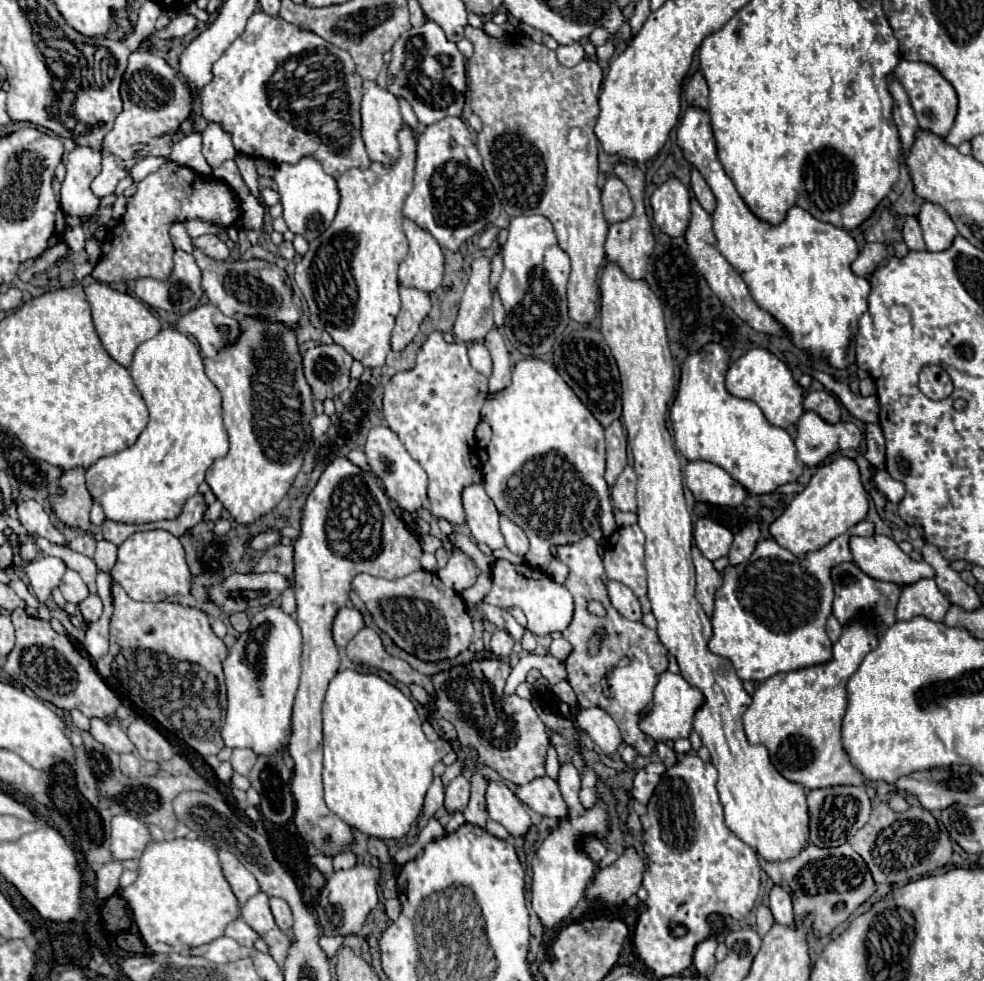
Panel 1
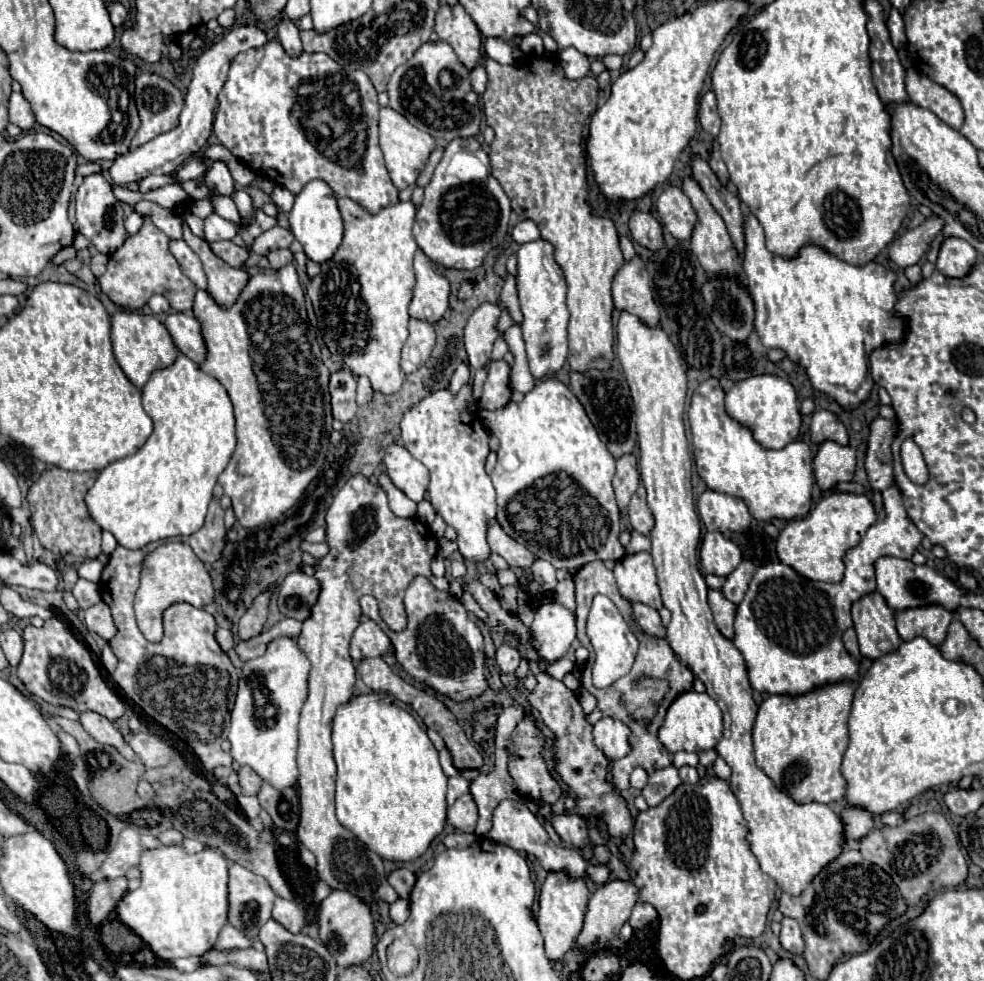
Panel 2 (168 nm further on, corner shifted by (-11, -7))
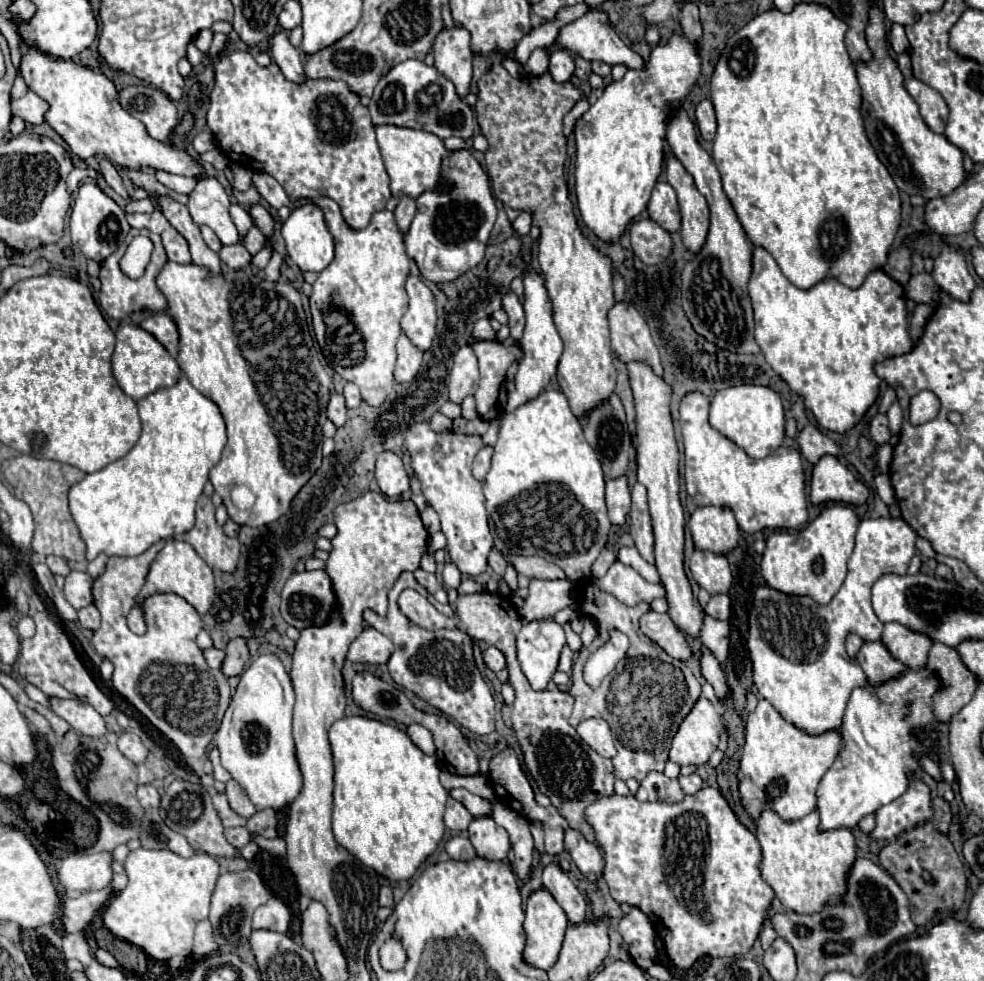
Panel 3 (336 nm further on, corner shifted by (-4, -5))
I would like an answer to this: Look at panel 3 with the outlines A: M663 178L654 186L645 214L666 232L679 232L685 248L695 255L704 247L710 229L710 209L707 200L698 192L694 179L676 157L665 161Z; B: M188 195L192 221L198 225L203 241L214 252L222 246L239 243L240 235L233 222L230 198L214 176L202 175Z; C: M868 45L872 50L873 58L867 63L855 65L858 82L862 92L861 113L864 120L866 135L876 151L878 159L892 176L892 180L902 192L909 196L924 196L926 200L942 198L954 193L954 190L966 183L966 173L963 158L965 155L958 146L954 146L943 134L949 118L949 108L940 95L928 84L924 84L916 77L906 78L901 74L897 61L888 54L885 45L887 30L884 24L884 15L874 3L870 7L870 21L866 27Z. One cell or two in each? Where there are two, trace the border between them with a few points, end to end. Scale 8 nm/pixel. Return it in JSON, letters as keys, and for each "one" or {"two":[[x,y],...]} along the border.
{"A":{"two":[[663,179],[676,194],[681,213],[679,231]]},"B":{"two":[[198,226],[202,224],[207,225],[223,244]]},"C":{"two":[[905,77],[903,79],[903,87],[918,106],[921,118],[931,129],[942,134]]}}

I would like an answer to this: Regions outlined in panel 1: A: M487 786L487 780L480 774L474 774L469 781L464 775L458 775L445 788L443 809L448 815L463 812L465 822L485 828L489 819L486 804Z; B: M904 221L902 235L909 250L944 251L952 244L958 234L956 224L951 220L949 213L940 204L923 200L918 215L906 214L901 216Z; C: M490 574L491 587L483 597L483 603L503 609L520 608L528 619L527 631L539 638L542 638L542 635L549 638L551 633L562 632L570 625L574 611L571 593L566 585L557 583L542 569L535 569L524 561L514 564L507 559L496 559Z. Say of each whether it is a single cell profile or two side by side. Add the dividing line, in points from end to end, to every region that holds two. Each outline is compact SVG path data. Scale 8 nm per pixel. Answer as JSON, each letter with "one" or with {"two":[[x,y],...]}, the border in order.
{"A":{"two":[[471,780],[470,796],[463,811]]},"B":{"two":[[914,216],[917,218],[925,249]]},"C":"one"}

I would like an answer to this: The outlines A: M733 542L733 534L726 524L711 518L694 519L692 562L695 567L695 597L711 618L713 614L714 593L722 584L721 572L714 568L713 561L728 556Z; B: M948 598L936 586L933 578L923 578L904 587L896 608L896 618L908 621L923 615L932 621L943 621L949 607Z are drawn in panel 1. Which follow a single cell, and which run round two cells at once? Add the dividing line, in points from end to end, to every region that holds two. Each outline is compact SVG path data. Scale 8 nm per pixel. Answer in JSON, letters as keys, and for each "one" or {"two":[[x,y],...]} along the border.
{"A":{"two":[[693,544],[703,556],[712,562]]},"B":"one"}

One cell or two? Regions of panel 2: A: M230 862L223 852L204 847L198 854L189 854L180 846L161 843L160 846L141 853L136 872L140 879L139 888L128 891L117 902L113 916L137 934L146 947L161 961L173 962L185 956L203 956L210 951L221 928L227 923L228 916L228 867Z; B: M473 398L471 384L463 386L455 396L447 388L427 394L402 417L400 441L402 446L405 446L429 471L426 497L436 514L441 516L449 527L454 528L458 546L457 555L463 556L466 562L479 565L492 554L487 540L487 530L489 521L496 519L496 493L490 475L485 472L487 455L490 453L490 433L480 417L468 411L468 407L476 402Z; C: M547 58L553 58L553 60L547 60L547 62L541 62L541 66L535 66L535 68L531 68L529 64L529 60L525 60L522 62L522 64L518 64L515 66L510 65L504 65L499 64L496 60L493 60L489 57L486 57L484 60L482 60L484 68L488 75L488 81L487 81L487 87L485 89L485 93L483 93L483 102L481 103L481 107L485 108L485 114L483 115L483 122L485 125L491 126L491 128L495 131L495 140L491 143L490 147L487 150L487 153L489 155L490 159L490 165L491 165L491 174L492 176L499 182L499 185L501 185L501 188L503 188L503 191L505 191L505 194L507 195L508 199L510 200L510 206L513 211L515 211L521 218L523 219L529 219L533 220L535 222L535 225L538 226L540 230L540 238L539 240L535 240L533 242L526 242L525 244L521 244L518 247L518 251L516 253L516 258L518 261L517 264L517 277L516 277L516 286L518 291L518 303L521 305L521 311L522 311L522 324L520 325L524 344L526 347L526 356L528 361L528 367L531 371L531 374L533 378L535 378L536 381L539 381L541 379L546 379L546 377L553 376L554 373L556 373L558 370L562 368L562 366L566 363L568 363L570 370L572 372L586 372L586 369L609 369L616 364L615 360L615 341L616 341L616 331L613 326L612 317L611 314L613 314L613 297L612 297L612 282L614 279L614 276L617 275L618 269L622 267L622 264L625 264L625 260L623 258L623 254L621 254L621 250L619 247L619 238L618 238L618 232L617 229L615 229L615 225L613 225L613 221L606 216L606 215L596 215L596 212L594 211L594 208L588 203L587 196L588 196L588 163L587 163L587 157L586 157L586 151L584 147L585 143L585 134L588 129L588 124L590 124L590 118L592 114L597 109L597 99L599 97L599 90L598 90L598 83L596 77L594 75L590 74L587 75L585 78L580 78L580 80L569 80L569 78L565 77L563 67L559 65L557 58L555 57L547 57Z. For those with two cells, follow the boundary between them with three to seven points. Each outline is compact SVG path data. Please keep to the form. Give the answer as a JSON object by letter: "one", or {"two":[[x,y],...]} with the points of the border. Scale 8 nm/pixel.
{"A":"one","B":"one","C":{"two":[[540,237],[552,246],[553,257],[566,284],[565,304],[569,313],[566,362]]}}

